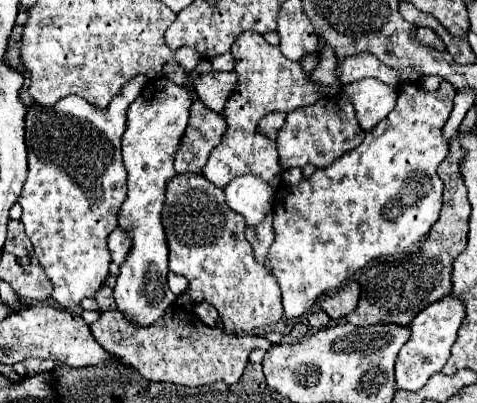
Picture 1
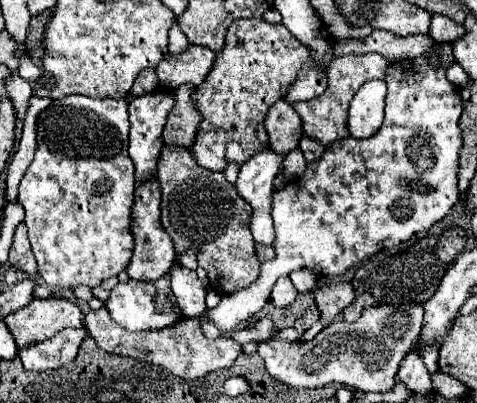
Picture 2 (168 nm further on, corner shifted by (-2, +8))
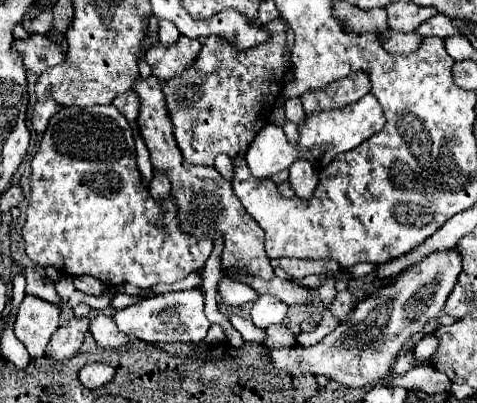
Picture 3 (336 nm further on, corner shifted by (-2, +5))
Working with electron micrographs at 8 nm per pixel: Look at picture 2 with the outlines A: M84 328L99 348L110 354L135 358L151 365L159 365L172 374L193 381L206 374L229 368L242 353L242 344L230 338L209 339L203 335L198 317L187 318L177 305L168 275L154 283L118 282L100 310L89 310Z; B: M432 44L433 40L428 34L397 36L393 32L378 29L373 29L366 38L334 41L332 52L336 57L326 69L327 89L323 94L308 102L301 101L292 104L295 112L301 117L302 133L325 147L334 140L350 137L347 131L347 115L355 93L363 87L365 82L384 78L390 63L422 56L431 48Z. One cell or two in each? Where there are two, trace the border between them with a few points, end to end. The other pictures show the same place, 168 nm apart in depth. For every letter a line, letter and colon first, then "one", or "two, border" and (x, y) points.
A: two, border (105, 307), (108, 316), (128, 331), (162, 330), (174, 326), (185, 318)
B: two, border (336, 57), (339, 54), (375, 52), (390, 62)

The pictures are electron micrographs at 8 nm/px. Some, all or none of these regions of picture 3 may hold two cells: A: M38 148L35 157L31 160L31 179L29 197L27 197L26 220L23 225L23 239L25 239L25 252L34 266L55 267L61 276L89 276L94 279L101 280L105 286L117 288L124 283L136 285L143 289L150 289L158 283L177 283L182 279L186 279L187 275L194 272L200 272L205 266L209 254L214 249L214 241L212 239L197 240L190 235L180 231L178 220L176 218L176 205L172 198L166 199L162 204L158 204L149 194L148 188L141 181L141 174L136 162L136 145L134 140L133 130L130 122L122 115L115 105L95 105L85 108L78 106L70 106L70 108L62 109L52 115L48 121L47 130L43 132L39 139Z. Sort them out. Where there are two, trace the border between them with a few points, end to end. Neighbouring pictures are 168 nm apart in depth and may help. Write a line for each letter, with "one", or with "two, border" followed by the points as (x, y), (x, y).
A: one

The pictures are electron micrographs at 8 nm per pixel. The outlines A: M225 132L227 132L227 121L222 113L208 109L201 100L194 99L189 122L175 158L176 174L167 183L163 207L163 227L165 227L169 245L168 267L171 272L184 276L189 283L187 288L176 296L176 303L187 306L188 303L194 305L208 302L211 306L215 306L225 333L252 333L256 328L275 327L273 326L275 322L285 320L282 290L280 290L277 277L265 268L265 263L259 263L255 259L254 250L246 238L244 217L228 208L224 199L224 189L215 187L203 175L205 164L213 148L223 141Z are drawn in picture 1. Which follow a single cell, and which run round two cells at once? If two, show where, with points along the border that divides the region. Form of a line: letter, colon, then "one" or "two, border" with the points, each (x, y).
A: two, border (176, 174), (183, 172), (202, 174)

